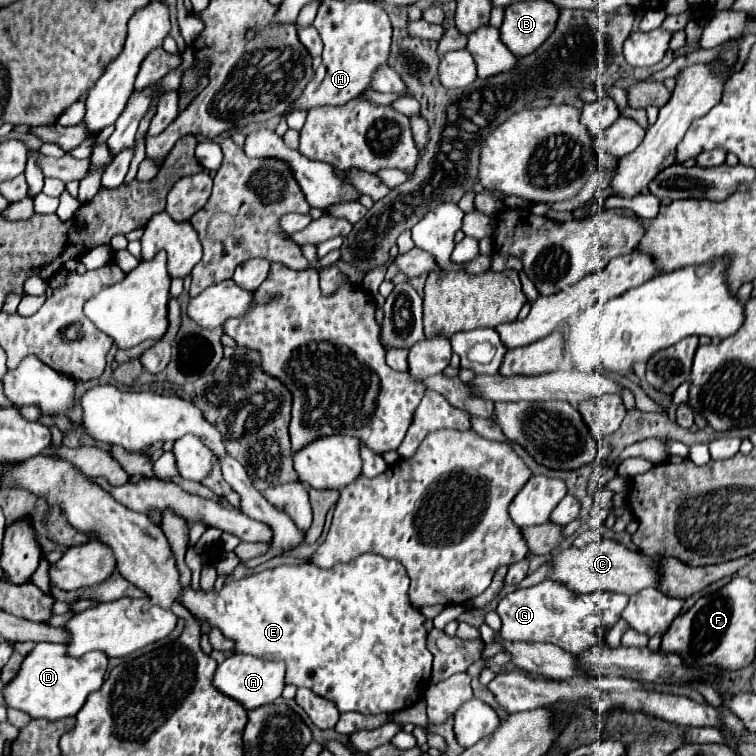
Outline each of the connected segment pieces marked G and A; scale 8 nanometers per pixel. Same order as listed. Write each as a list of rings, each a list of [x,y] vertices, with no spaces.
[[[543,580],[535,586],[519,588],[499,602],[497,614],[501,616],[503,622],[499,636],[507,642],[549,642],[563,648],[565,652],[583,654],[591,646],[605,644],[603,632],[615,626],[627,604],[629,604],[627,594],[617,592],[575,594],[561,582]]]
[[[231,654],[215,672],[213,684],[217,690],[229,694],[231,698],[237,698],[247,710],[253,710],[263,704],[275,702],[285,686],[285,662],[271,662],[263,658],[255,658],[251,654]]]

